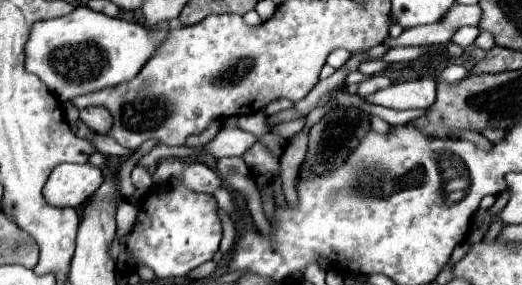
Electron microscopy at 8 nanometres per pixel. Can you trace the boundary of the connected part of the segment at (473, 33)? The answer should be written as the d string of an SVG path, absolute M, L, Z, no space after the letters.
M463 26L463 28L459 28L455 34L453 34L453 38L451 38L451 42L455 42L455 44L459 44L459 46L469 46L469 44L473 44L473 40L479 36L479 28L477 26Z

